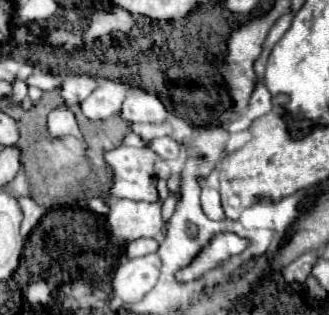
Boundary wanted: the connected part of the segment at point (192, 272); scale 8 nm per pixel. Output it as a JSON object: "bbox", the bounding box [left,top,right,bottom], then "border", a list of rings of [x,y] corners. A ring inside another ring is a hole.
{"bbox":[176,234,248,282],"border":[[[218,234],[216,238],[212,238],[212,242],[192,260],[192,264],[188,264],[186,268],[182,268],[176,278],[180,282],[188,282],[194,280],[198,276],[202,276],[204,272],[208,272],[210,268],[226,262],[230,256],[240,254],[244,248],[248,246],[248,240],[236,236],[236,234]]]}

